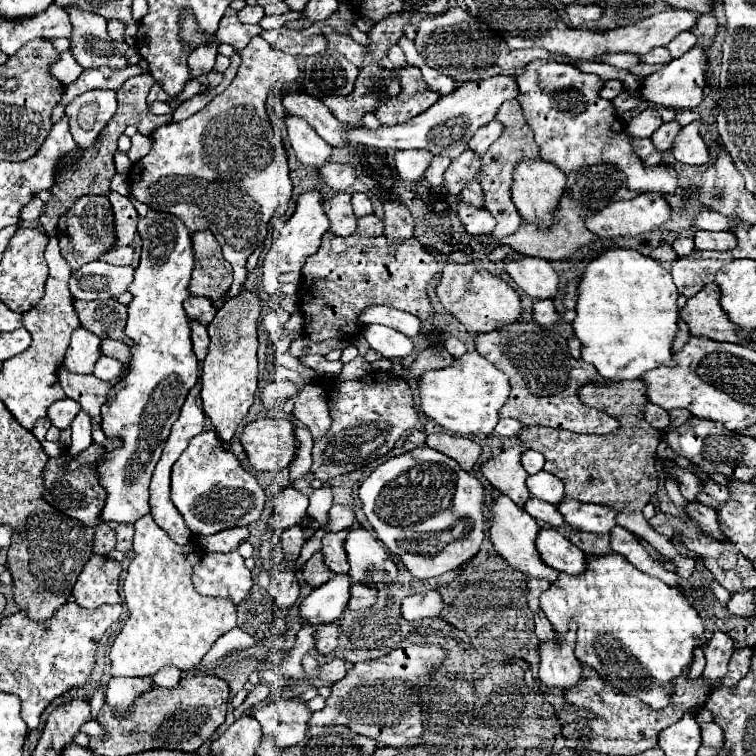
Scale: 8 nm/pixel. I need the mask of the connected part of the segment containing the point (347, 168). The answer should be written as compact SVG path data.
M330 162L330 164L322 166L320 176L324 178L322 186L328 186L332 190L346 190L356 180L356 170L350 164Z

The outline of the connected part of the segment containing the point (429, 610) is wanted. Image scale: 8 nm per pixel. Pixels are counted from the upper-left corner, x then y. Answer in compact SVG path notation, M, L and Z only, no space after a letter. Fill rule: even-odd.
M432 590L426 594L414 594L414 596L404 598L402 616L406 620L422 620L422 618L440 616L442 608L444 608L444 602L442 602L440 592Z

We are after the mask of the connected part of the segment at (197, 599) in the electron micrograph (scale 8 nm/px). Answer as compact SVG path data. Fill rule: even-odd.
M152 514L138 518L134 526L136 556L124 578L124 600L130 616L110 650L112 676L152 678L164 666L188 670L202 660L218 636L236 626L236 610L230 602L202 598L192 588L192 568L204 558L202 544L196 536L180 546L154 522Z

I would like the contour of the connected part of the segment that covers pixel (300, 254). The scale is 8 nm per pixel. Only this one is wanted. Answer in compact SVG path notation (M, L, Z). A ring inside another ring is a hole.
M314 188L314 190L306 190L304 194L300 194L296 198L296 210L290 216L290 220L284 224L282 232L276 236L270 252L264 258L264 266L262 266L262 288L268 294L280 294L280 284L278 278L284 272L300 272L306 258L310 254L314 254L320 248L322 236L330 230L330 220L326 218L326 212L322 208L322 190Z

